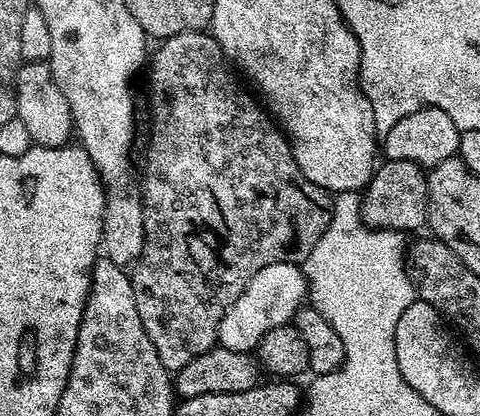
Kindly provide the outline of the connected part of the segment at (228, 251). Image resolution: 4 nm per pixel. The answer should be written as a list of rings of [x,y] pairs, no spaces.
[[[208,30],[175,33],[169,39],[160,40],[156,46],[157,52],[154,55],[152,52],[147,63],[149,103],[153,106],[153,136],[149,139],[149,152],[145,155],[145,176],[141,179],[141,187],[139,186],[145,240],[141,256],[132,264],[131,278],[135,293],[135,309],[139,309],[139,321],[143,321],[143,329],[147,329],[147,337],[151,337],[151,345],[155,345],[155,353],[159,355],[159,361],[165,370],[176,373],[183,369],[183,365],[195,361],[195,357],[218,346],[217,329],[222,317],[225,316],[225,311],[245,292],[251,277],[255,277],[259,269],[267,269],[267,265],[276,263],[300,264],[309,256],[311,249],[315,249],[319,237],[323,237],[331,221],[333,204],[330,192],[303,177],[299,165],[295,165],[293,151],[280,126],[248,90],[245,92],[237,84],[238,76],[231,70],[230,64],[221,54],[221,47],[213,40]]]

